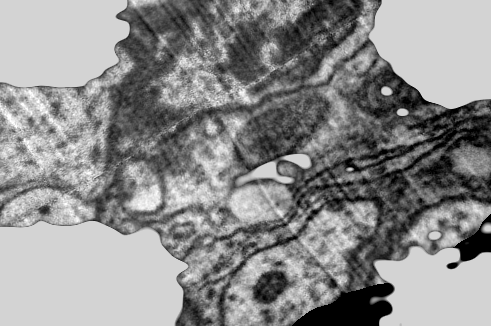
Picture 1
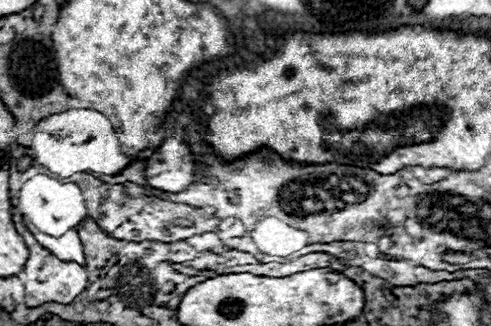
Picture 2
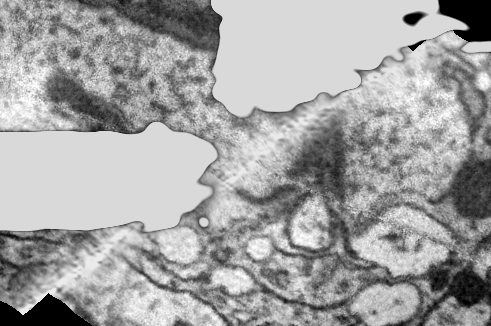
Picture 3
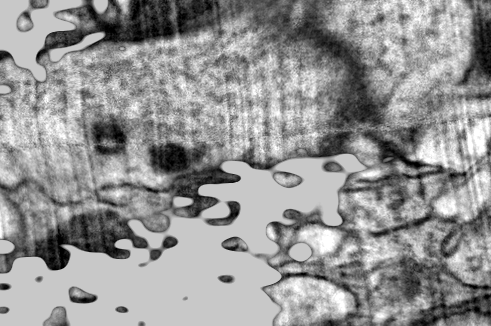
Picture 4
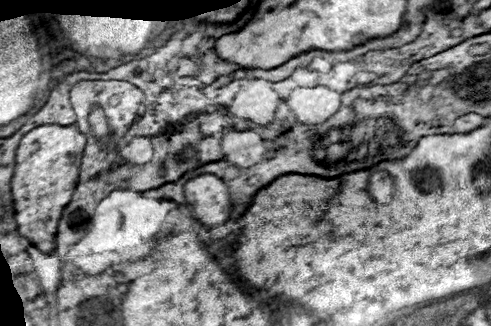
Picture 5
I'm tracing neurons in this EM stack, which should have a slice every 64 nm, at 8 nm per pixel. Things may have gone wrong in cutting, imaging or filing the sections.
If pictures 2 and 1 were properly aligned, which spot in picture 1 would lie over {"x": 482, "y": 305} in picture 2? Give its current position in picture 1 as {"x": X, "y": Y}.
{"x": 486, "y": 149}

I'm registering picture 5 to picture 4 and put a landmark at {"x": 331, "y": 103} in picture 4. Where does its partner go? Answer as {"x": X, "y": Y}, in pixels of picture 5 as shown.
{"x": 258, "y": 245}

